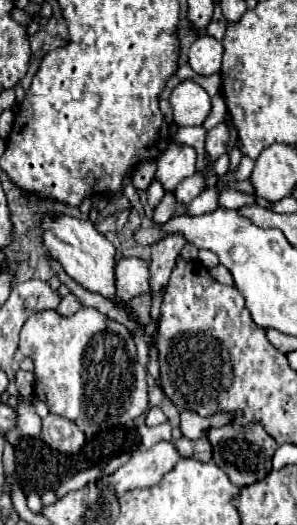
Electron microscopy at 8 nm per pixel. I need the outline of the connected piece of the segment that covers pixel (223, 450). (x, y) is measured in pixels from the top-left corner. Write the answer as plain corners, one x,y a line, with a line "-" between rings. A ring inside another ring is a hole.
251,422
245,426
231,424
223,428
209,428
207,438
213,446
213,462
229,476
229,480
243,488
257,480
263,480
271,472
271,458
279,444
265,432
265,428
259,422

